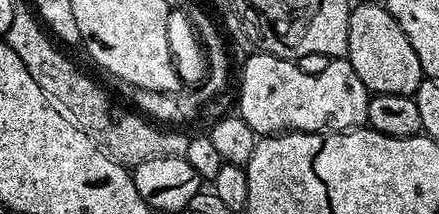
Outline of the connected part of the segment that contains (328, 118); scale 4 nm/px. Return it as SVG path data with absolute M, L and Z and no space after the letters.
M262 50L256 51L256 56L251 56L243 64L243 77L239 80L239 108L238 115L256 132L256 134L282 134L285 132L345 132L353 128L366 125L367 122L367 101L369 93L366 86L361 82L361 78L357 78L357 70L353 70L353 66L345 58L335 58L324 66L320 72L306 72L294 60L283 60L279 56L273 56L270 52Z

